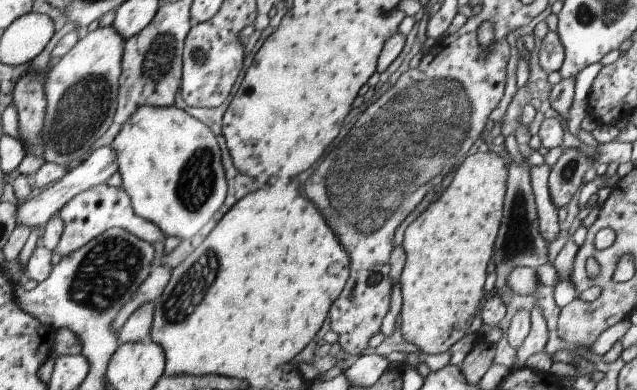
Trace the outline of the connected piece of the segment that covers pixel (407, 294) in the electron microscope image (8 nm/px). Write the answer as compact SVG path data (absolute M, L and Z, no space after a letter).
M476 152L467 156L456 168L450 184L422 214L406 227L403 232L402 248L404 266L398 278L400 294L400 334L402 340L414 344L419 353L425 355L446 352L466 335L466 330L478 312L484 298L484 277L491 258L493 244L502 218L506 176L502 158L494 152Z

